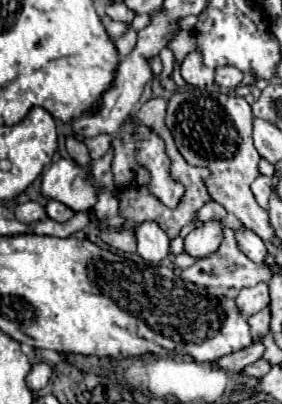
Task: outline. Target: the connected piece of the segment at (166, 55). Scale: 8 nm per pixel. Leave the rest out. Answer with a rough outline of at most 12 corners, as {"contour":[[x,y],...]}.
{"contour":[[166,47],[160,51],[162,71],[156,75],[158,81],[172,75],[174,55]]}

